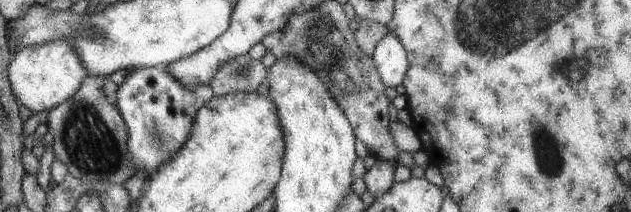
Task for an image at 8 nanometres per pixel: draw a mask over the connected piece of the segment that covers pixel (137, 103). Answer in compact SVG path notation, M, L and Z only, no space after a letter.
M160 66L130 70L127 79L116 91L117 107L127 125L127 147L133 157L131 161L135 165L135 173L143 169L147 174L146 180L155 173L163 159L169 155L173 157L175 149L183 147L183 143L191 137L191 127L200 103L191 88L183 87Z

